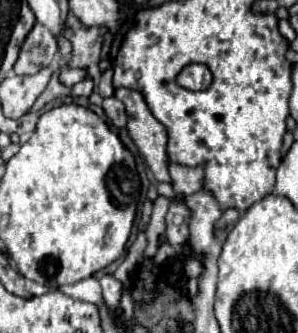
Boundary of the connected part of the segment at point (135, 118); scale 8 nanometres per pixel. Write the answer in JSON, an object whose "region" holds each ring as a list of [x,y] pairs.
{"region":[[[117,89],[115,97],[125,103],[125,109],[129,115],[129,121],[127,121],[129,135],[133,137],[141,155],[145,157],[145,163],[153,171],[155,179],[171,183],[171,175],[169,175],[171,161],[165,151],[169,139],[165,135],[165,127],[161,127],[161,123],[151,115],[151,111],[139,91]]]}

